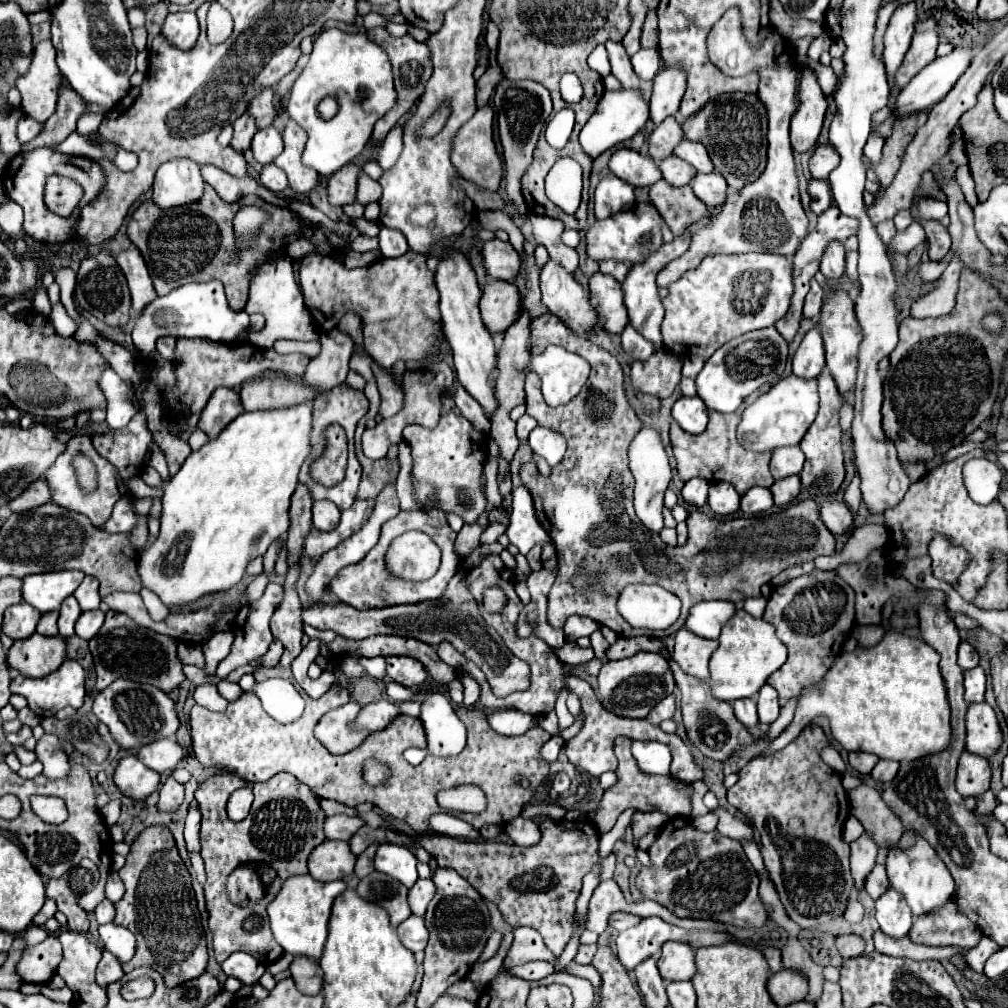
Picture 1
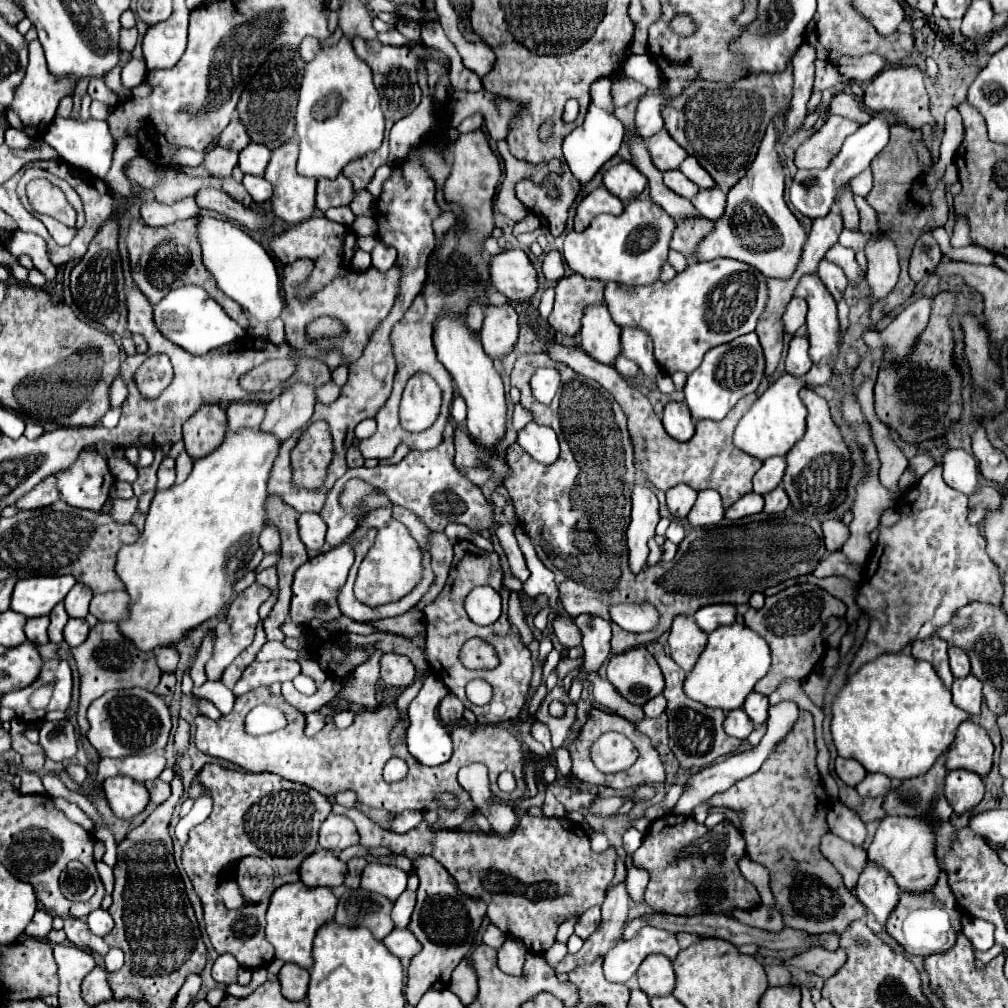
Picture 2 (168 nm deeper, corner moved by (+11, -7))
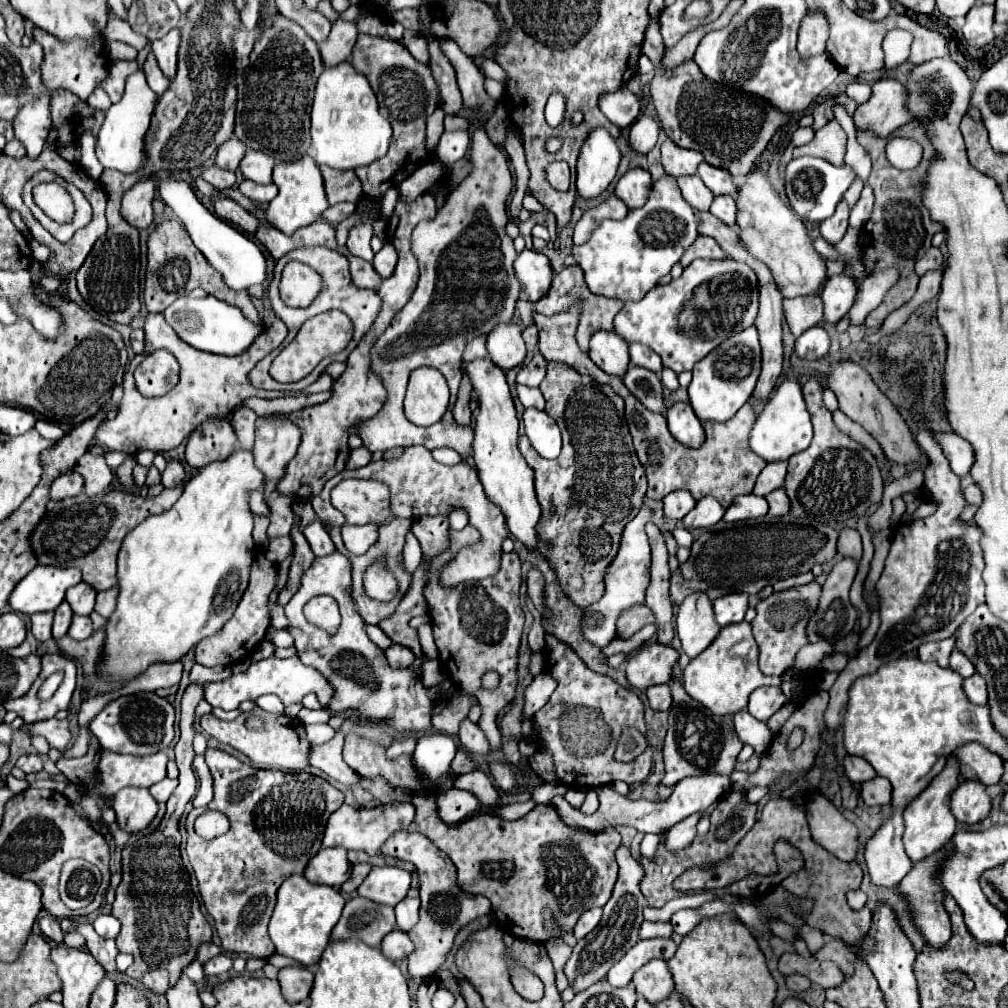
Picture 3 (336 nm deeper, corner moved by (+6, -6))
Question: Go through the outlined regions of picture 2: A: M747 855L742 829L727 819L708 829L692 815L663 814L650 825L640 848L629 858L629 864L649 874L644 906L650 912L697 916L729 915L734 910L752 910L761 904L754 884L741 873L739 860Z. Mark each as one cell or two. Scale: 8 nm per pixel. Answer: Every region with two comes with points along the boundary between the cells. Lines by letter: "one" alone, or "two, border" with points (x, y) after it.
A: one

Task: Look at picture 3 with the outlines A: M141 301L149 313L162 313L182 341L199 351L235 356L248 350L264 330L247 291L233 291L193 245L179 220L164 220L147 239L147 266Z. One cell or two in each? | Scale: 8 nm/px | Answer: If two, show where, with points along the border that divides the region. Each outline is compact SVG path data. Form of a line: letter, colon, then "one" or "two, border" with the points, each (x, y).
A: two, border (162, 312), (179, 295), (200, 287), (228, 304), (233, 304), (247, 319), (261, 325)

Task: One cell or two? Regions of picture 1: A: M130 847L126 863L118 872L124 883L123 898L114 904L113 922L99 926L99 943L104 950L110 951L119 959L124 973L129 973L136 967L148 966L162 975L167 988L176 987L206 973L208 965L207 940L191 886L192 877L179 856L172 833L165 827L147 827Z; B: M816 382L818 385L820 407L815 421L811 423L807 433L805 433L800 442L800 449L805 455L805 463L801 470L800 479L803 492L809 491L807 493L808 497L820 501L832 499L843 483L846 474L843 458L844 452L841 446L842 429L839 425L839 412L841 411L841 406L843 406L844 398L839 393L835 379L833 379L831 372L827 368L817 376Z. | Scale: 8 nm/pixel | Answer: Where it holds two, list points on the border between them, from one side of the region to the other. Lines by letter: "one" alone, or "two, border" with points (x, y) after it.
A: two, border (113, 922), (124, 926), (135, 937), (135, 952), (129, 960), (122, 964)
B: one

